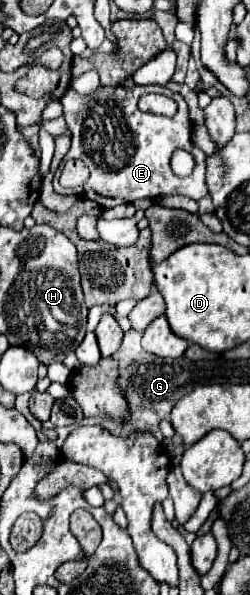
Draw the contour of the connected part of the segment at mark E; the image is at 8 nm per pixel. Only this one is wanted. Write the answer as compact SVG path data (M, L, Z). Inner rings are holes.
M118 86L118 88L98 88L94 94L88 94L88 96L80 96L74 90L68 90L62 96L60 102L64 106L64 118L66 118L68 130L72 132L72 146L70 146L68 154L64 156L64 160L80 158L90 168L90 178L82 188L62 188L58 184L62 168L58 168L56 174L54 174L54 190L58 194L86 194L88 196L90 192L96 192L96 194L102 194L106 198L118 198L120 202L134 202L138 198L158 198L158 196L168 196L168 194L180 194L180 196L188 196L192 200L200 200L200 198L204 198L208 194L208 186L206 186L206 154L192 144L192 138L190 138L192 120L188 116L188 104L180 94L170 92L164 86L134 86L134 88ZM146 92L158 92L158 94L166 94L166 96L174 98L176 104L178 104L178 112L172 118L142 112L138 108L138 100ZM178 146L186 148L196 158L196 168L186 178L176 176L172 172L172 168L170 168L170 156L172 156L174 148L178 148Z

